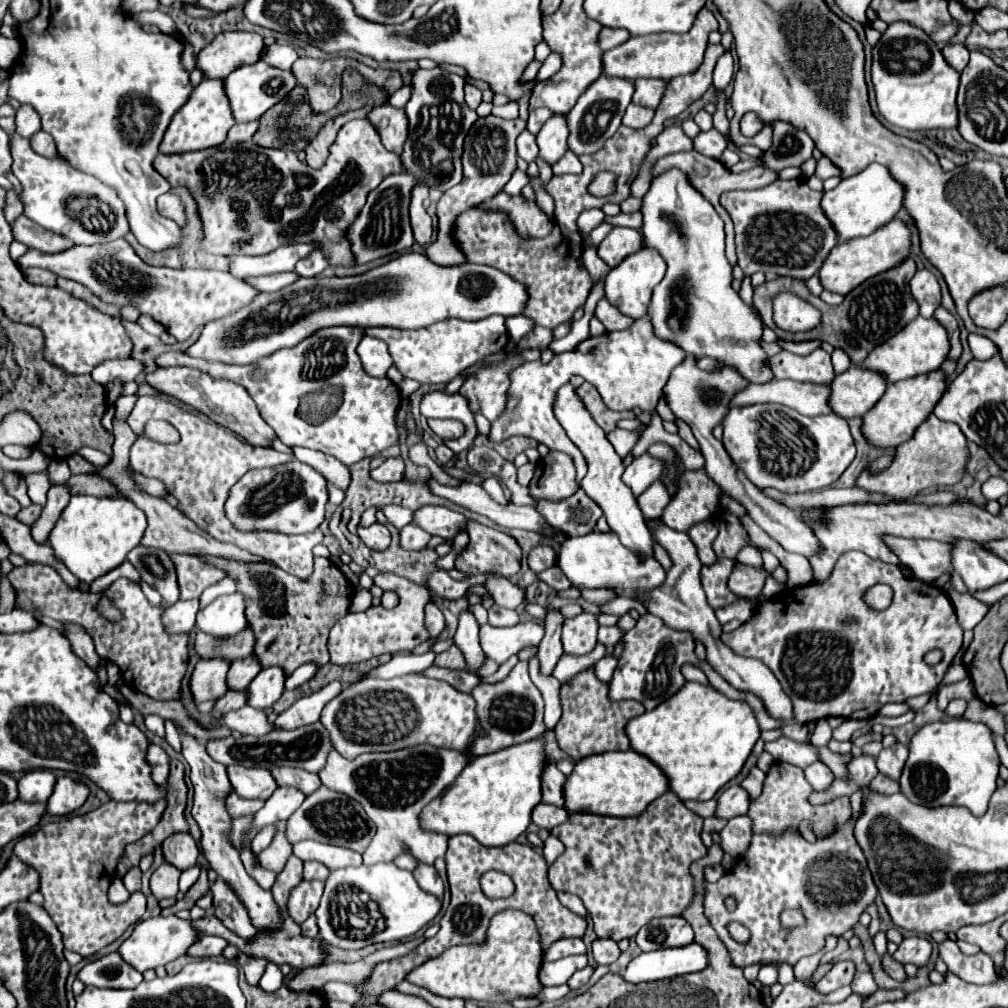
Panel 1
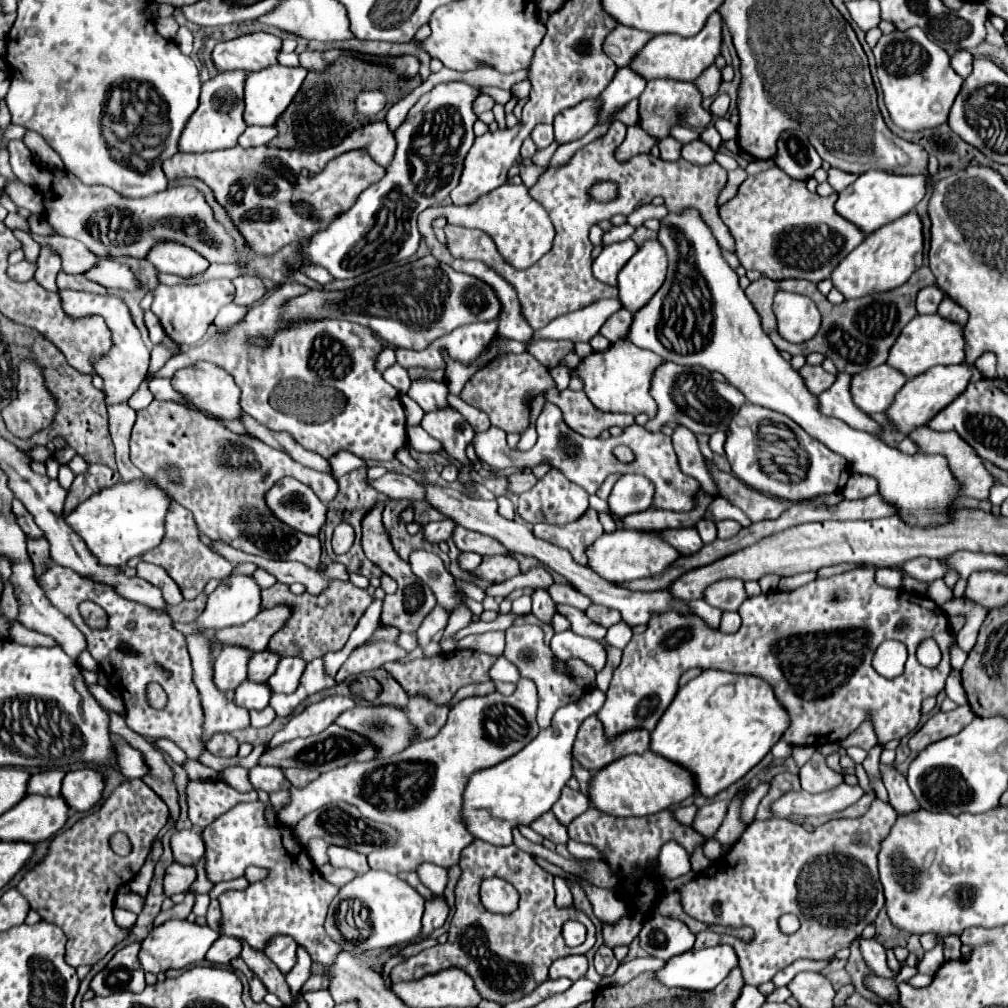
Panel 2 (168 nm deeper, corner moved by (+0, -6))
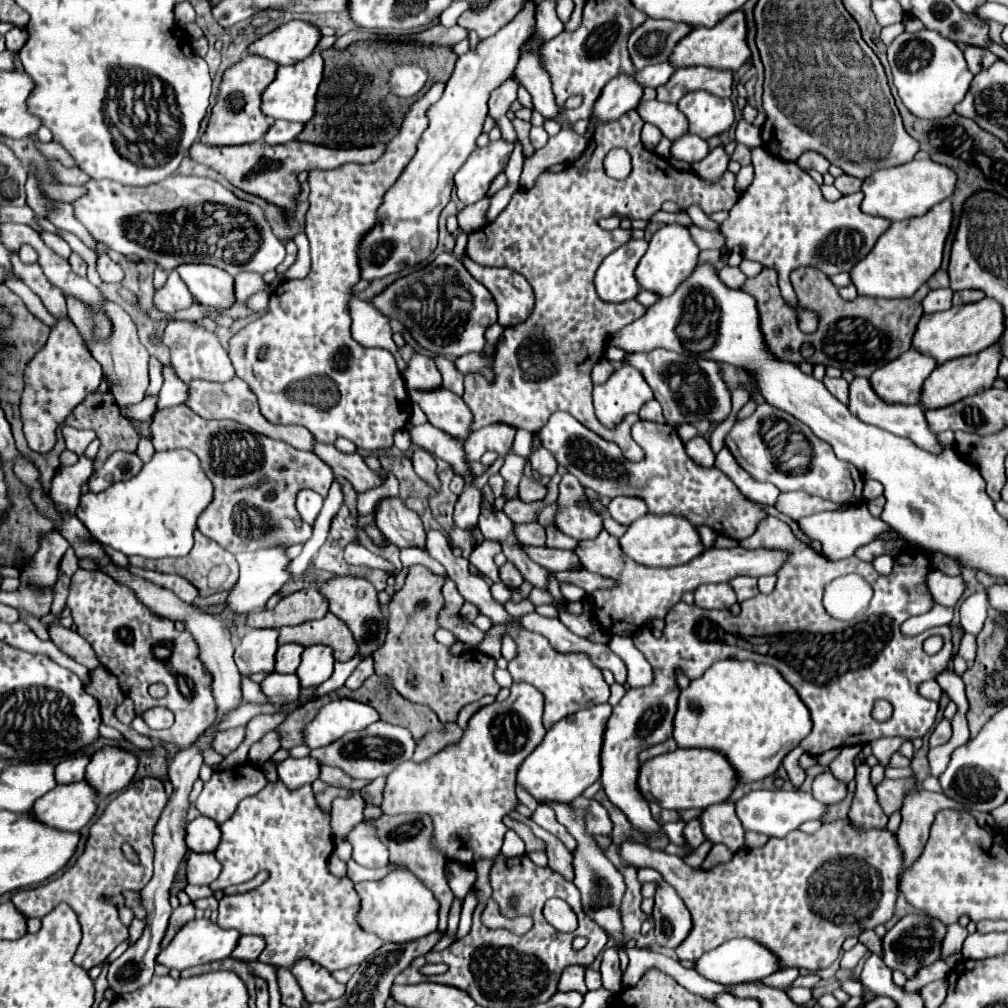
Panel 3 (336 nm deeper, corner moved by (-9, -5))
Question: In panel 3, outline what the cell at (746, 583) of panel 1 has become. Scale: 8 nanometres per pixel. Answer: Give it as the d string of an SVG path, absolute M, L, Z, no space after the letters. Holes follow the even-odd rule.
M730 584L700 586L694 592L694 600L696 600L696 606L700 608L718 608L718 610L726 610L738 602L738 598L734 598L734 588Z

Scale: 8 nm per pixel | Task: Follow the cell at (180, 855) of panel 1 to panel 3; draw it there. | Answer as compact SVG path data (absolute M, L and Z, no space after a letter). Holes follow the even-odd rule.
M198 816L186 826L186 846L190 852L214 852L220 842L220 828L214 820Z

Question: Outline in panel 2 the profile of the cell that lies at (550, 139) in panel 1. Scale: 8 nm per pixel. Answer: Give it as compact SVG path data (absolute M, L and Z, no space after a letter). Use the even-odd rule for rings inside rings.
M585 99L577 107L561 111L557 115L553 127L555 127L555 139L559 143L569 143L575 139L581 139L585 133L589 133L597 121L599 121L599 109L601 109L601 99Z

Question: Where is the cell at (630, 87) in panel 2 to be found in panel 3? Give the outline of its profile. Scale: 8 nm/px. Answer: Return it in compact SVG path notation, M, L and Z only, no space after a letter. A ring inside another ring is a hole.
M662 62L662 64L654 64L654 66L646 66L644 70L636 72L636 82L642 86L642 88L656 88L656 86L662 86L670 74L674 72L674 68L668 64L668 62Z

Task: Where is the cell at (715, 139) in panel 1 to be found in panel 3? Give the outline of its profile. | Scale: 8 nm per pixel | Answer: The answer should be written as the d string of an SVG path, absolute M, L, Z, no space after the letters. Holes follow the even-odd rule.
M686 134L682 138L678 138L676 142L672 142L672 158L678 160L686 160L686 162L700 162L702 158L706 158L706 154L710 152L708 142L694 136L694 134Z

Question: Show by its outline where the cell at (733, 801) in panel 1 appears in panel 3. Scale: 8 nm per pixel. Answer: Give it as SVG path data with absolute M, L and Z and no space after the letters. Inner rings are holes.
M690 820L690 822L686 822L684 838L686 838L686 842L688 842L692 848L698 848L698 846L706 840L706 836L704 836L704 832L702 832L700 820Z

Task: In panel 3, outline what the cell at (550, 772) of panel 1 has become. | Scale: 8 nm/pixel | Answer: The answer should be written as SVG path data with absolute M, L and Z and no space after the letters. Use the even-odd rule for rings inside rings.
M578 796L578 798L574 798L574 806L586 806L586 810L590 810L590 818L586 818L586 830L590 830L590 834L594 834L594 836L610 836L612 834L612 822L600 802Z

